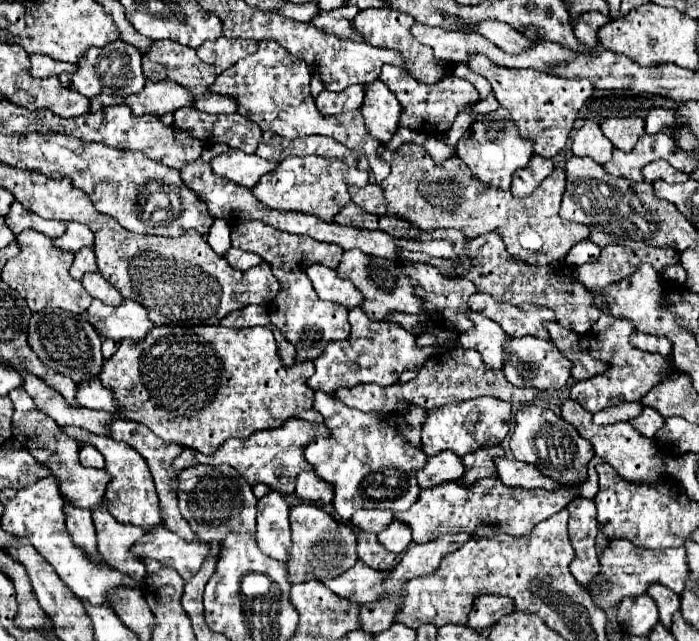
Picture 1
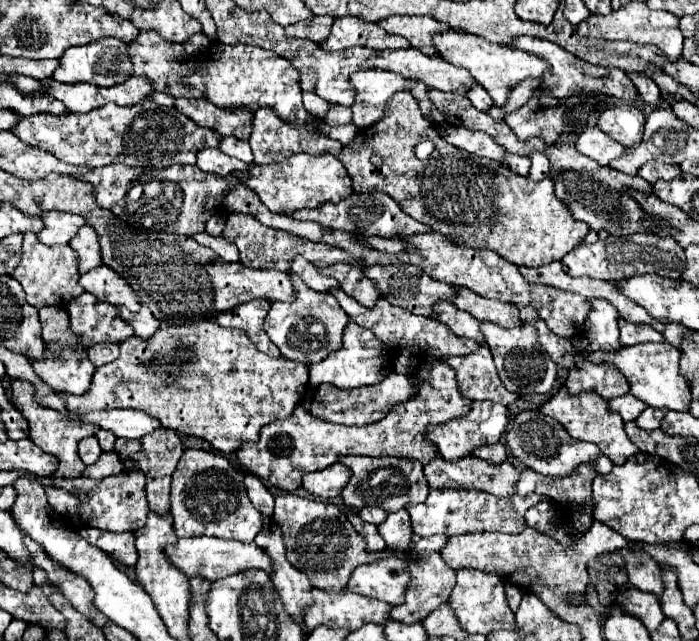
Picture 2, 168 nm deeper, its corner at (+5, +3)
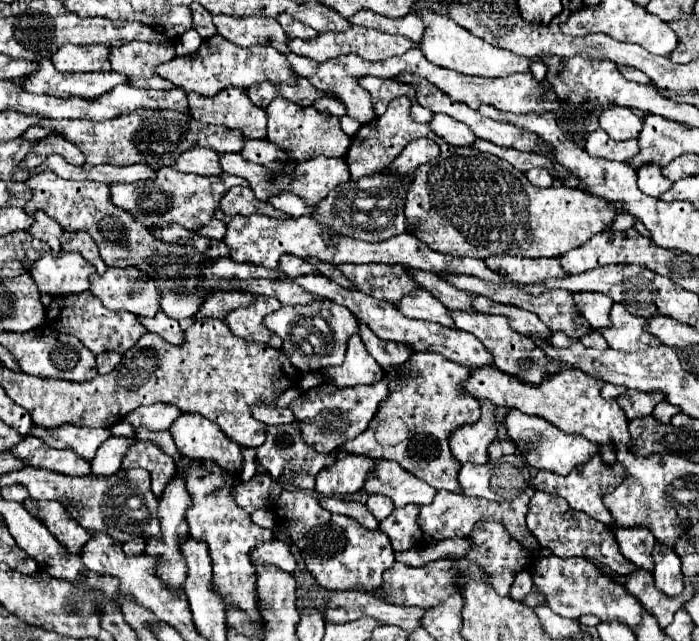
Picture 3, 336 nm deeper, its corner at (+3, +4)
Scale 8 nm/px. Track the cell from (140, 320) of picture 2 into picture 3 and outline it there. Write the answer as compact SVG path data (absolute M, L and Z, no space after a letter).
M157 312L155 316L151 318L139 318L139 322L149 330L149 332L155 332L159 336L163 336L167 342L171 344L179 344L183 340L183 330L179 326L177 320L173 318L167 318L165 312Z

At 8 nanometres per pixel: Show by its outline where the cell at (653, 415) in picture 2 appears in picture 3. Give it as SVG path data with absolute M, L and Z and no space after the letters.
M663 400L659 406L655 406L655 410L653 410L653 418L659 420L661 424L667 424L667 422L677 414L677 412L679 412L677 406L671 406L669 402Z

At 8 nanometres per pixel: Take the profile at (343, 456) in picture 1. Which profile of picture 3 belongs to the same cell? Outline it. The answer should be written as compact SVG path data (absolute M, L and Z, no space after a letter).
M375 460L375 468L371 470L371 476L367 476L363 490L369 496L383 494L391 498L395 508L403 508L407 504L431 504L437 492L427 482L411 476L411 472L389 460Z

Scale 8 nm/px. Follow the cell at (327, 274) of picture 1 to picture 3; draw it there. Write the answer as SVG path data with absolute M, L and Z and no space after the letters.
M283 254L281 260L281 270L291 276L291 278L299 278L299 276L307 276L307 274L315 274L317 268L313 264L309 264L307 260L303 258L297 258L297 256L291 256L291 254Z

